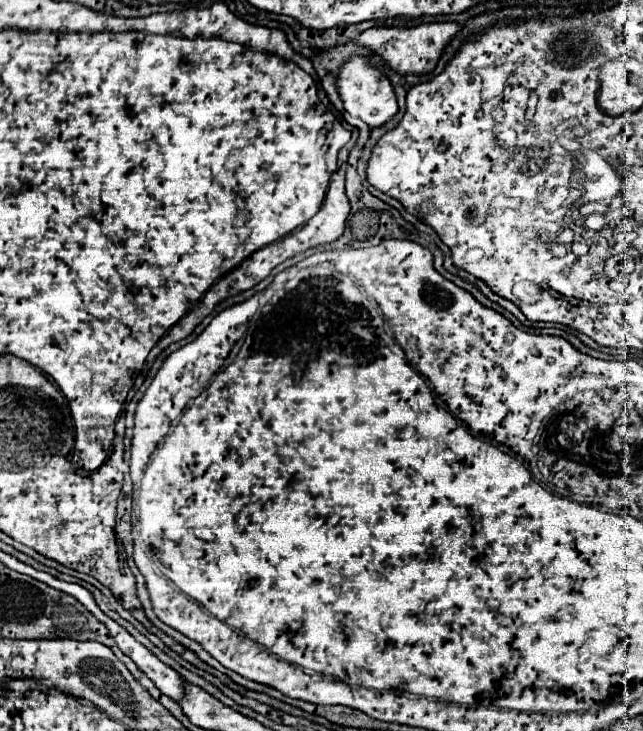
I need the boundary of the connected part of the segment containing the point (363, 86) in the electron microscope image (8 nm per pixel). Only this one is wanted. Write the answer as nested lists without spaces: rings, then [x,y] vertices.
[[[351,56],[339,68],[339,74],[337,74],[337,92],[339,92],[341,100],[343,100],[345,110],[351,116],[361,118],[371,128],[385,124],[399,110],[397,108],[397,98],[395,98],[395,92],[393,92],[393,86],[389,82],[389,78],[381,70],[377,70],[375,66],[371,66],[369,60],[363,58],[363,56]]]

